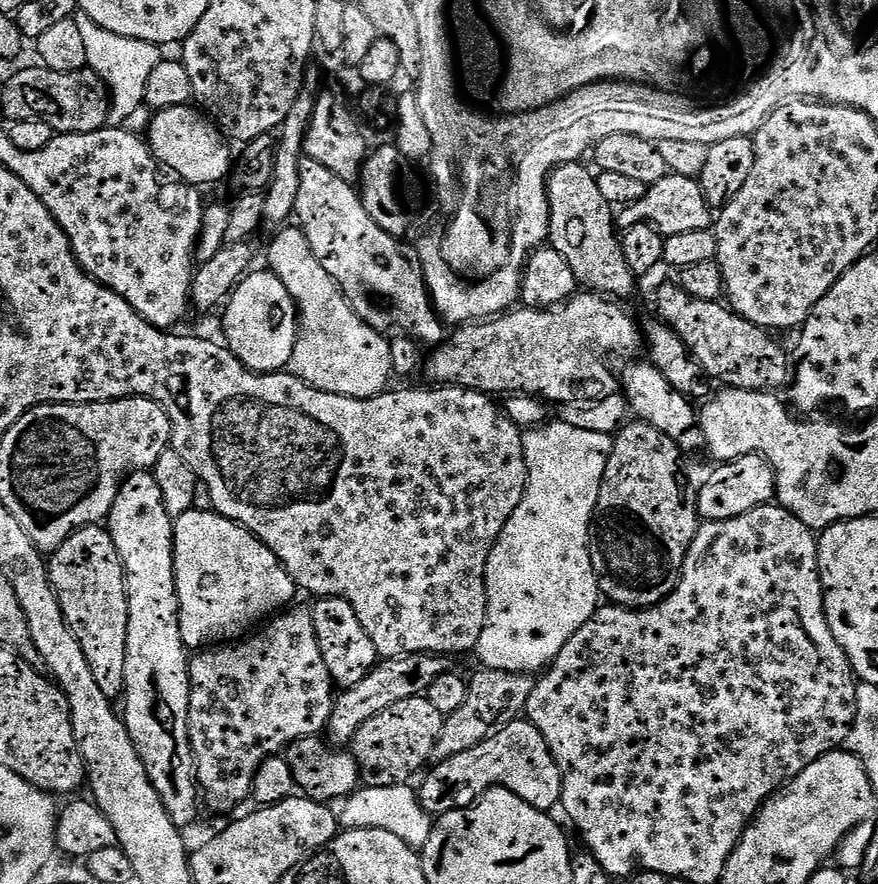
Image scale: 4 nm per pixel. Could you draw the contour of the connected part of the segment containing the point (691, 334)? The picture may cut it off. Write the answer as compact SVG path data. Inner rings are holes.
M672 282L660 292L658 316L686 342L693 358L704 368L704 375L713 381L721 380L721 385L747 392L772 392L789 383L789 353L788 356L784 353L771 331L746 322L746 318L733 312L727 303L694 298L679 283Z

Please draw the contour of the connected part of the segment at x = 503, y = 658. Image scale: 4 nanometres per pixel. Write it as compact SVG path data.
M559 418L553 419L553 424L545 422L539 428L531 428L524 432L524 457L528 467L528 489L524 491L522 502L518 502L518 510L514 510L514 514L510 514L498 542L492 547L490 558L486 562L486 574L484 575L486 598L488 599L486 626L482 630L482 638L478 638L474 649L475 655L480 655L479 663L483 667L521 674L536 674L547 669L562 650L562 646L566 646L566 642L570 642L570 638L574 638L574 634L578 634L578 630L582 630L582 626L586 626L589 618L594 615L597 608L601 607L602 597L590 558L588 535L592 533L592 522L596 514L596 503L600 497L602 478L606 470L606 462L612 453L612 441L613 437L609 434L598 434L594 430L578 430L578 426L570 426Z

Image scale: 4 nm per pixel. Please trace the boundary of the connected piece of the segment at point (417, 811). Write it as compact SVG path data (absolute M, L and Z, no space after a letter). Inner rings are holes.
M408 784L394 786L361 786L343 801L338 812L338 824L341 829L373 828L374 830L390 830L390 834L402 838L410 847L422 850L432 833L433 817L418 803L418 792Z

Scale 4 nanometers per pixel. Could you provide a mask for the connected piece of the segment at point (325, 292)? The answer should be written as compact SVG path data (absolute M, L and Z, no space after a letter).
M285 226L275 233L272 245L268 248L267 267L286 286L296 305L298 313L298 335L287 371L297 376L302 382L330 394L342 394L346 398L374 398L389 387L388 379L393 379L392 345L387 335L376 332L348 304L336 280L322 270L322 262L314 258L310 242L303 228Z

